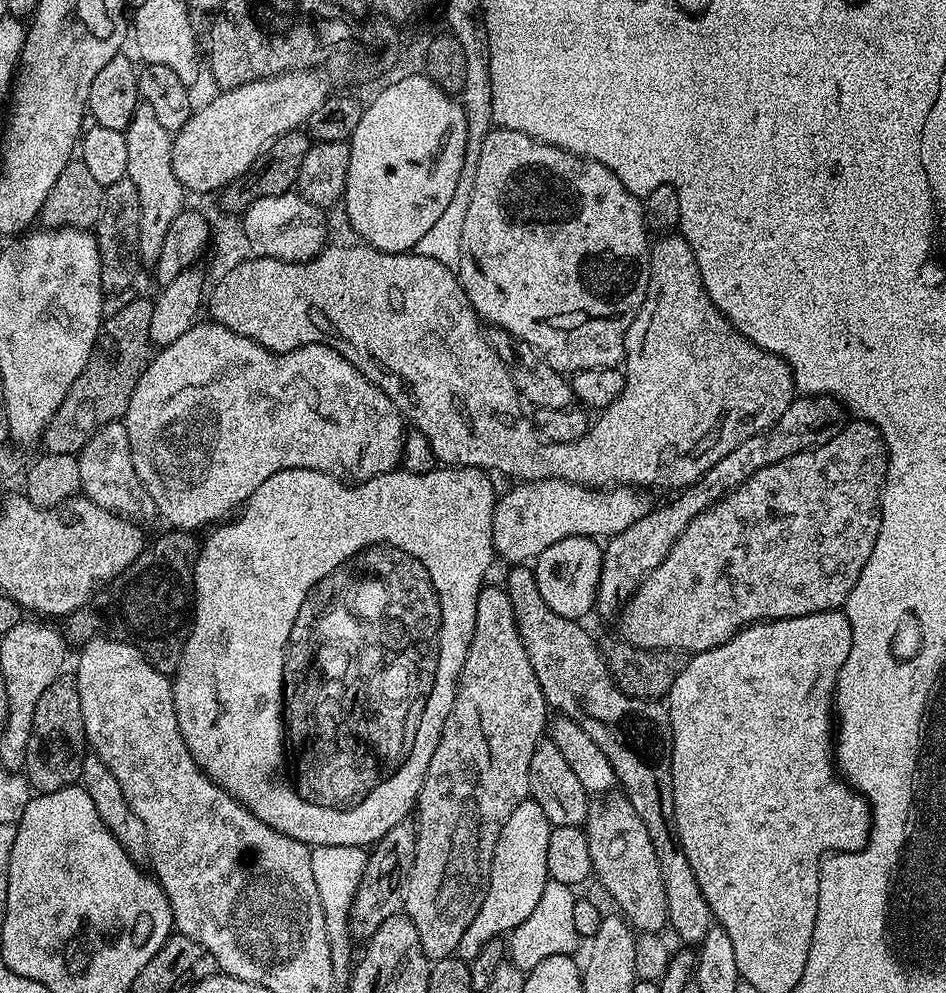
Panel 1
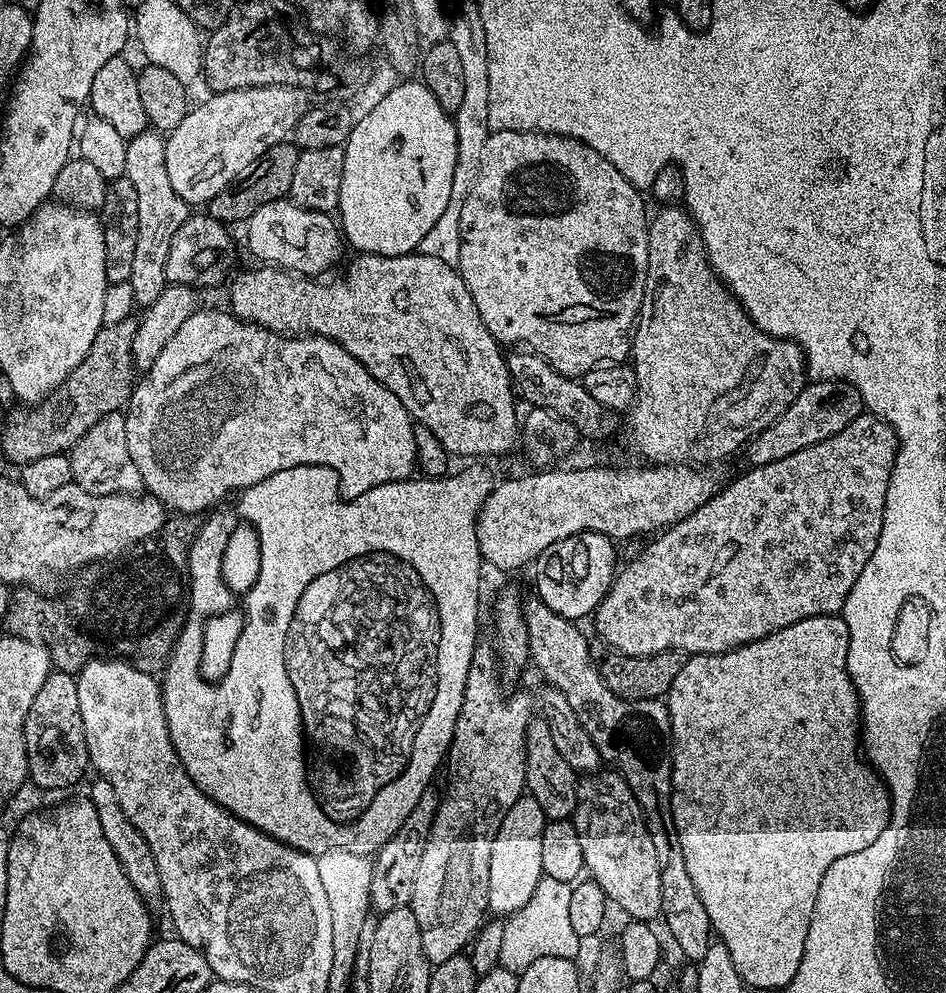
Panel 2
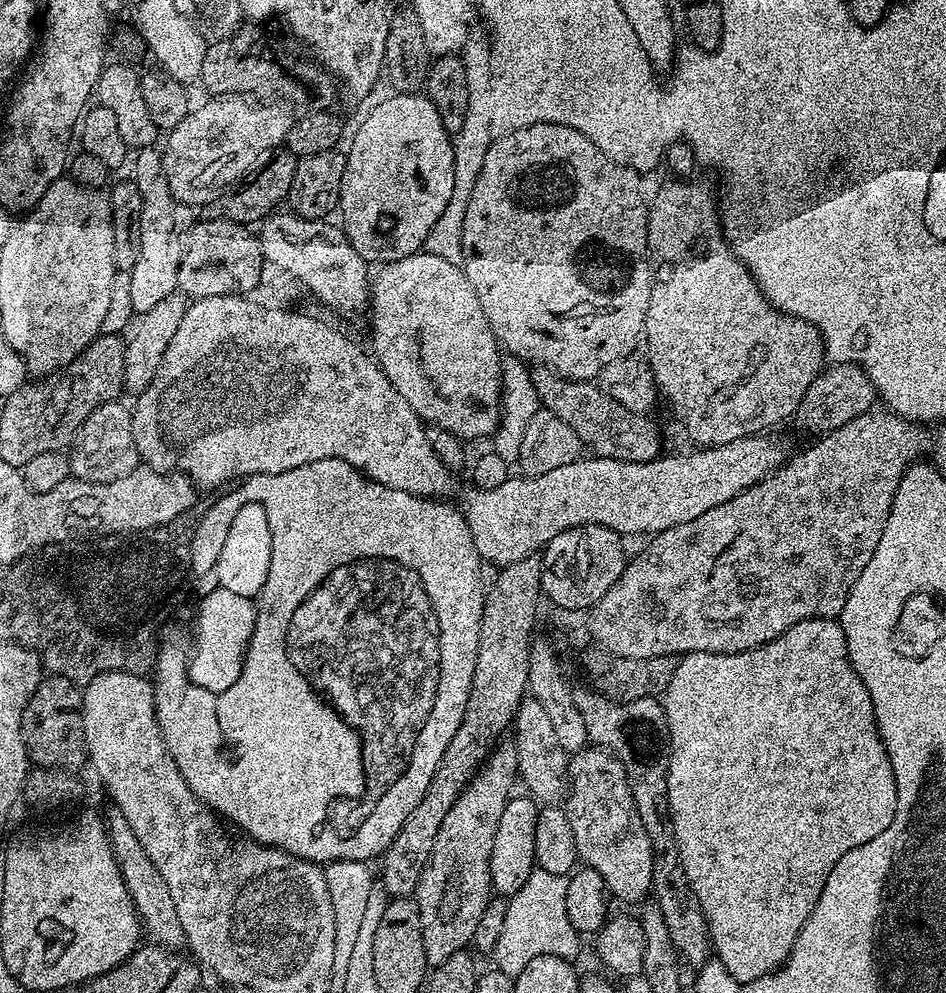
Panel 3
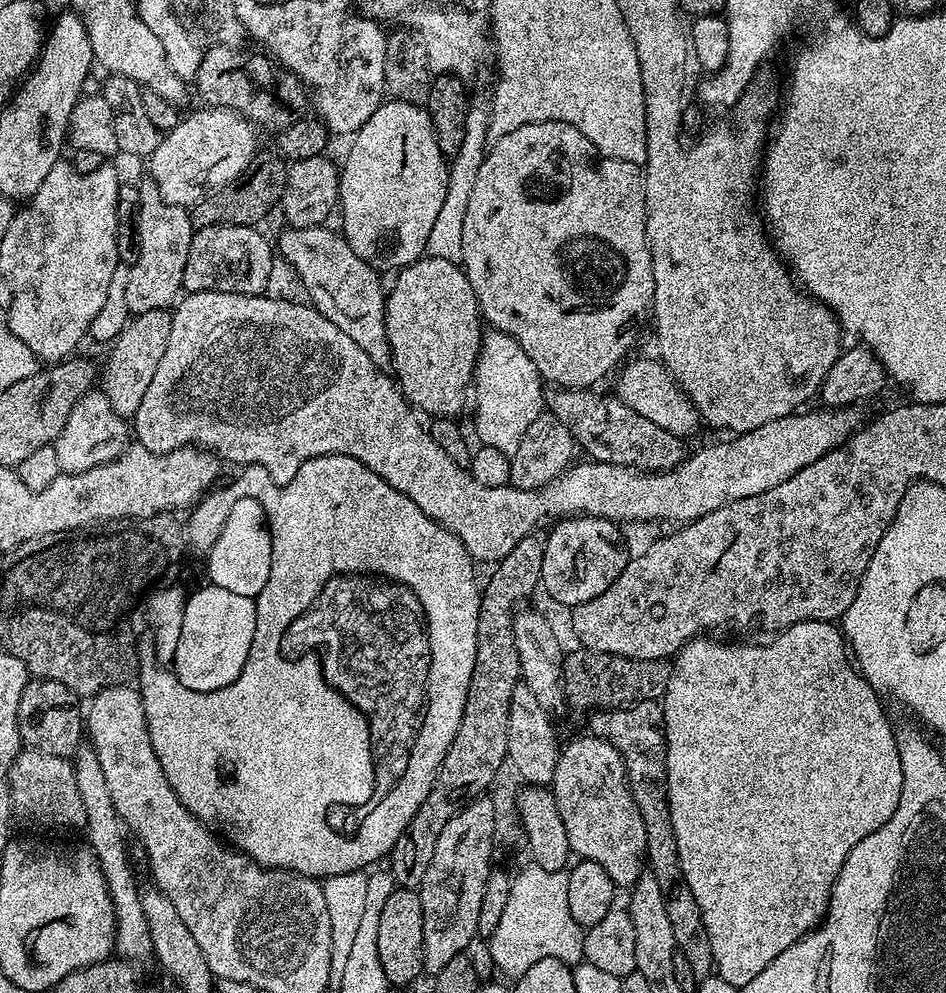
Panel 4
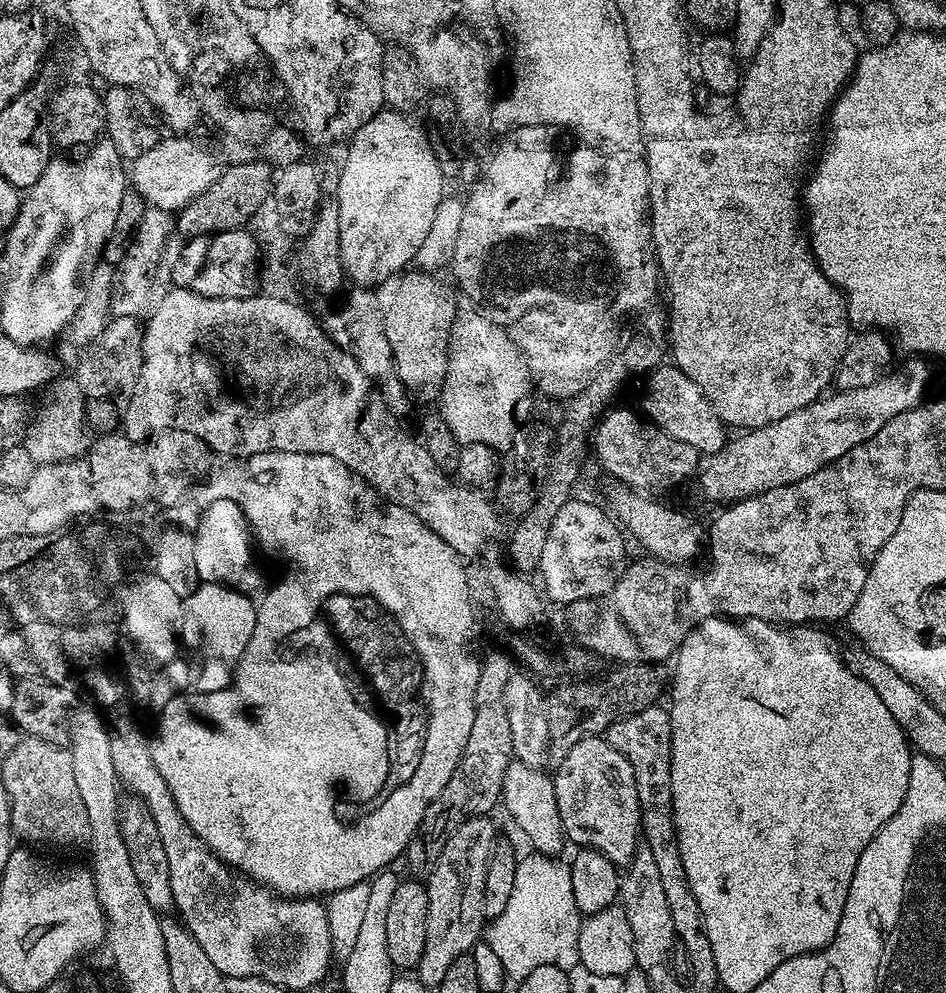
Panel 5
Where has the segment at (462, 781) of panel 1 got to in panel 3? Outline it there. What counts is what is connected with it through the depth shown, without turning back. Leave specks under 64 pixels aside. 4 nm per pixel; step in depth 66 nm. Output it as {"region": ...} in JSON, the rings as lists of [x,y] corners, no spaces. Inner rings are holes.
{"region":[[[500,742],[493,747],[478,775],[448,808],[434,832],[428,862],[418,876],[414,899],[420,911],[422,942],[429,965],[446,962],[450,954],[463,952],[471,945],[478,918],[486,910],[494,889],[491,878],[491,848],[503,808],[513,795],[512,783],[518,780],[515,743]]]}

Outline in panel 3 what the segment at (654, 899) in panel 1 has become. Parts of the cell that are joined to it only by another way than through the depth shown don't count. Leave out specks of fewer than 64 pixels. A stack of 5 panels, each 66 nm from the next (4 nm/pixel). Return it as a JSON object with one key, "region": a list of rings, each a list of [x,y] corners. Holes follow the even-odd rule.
{"region":[[[599,746],[571,753],[568,770],[568,795],[562,805],[574,834],[578,857],[602,876],[609,893],[620,900],[640,900],[652,890],[654,854],[650,834],[638,818],[634,798],[622,762],[611,751]]]}

